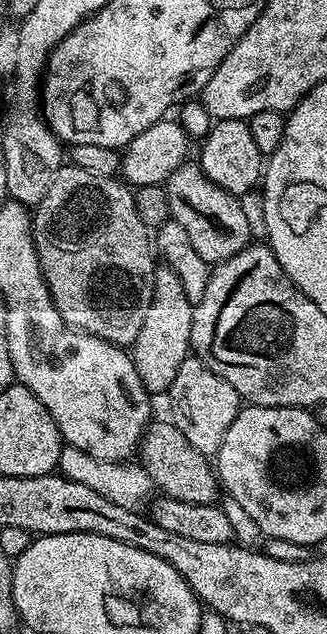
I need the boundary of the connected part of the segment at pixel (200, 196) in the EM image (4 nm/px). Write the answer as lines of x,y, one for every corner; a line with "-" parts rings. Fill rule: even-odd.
197,164
177,167
167,179
166,188
171,218
187,230
196,253
206,263
217,265
249,246
251,231
239,200
207,178

